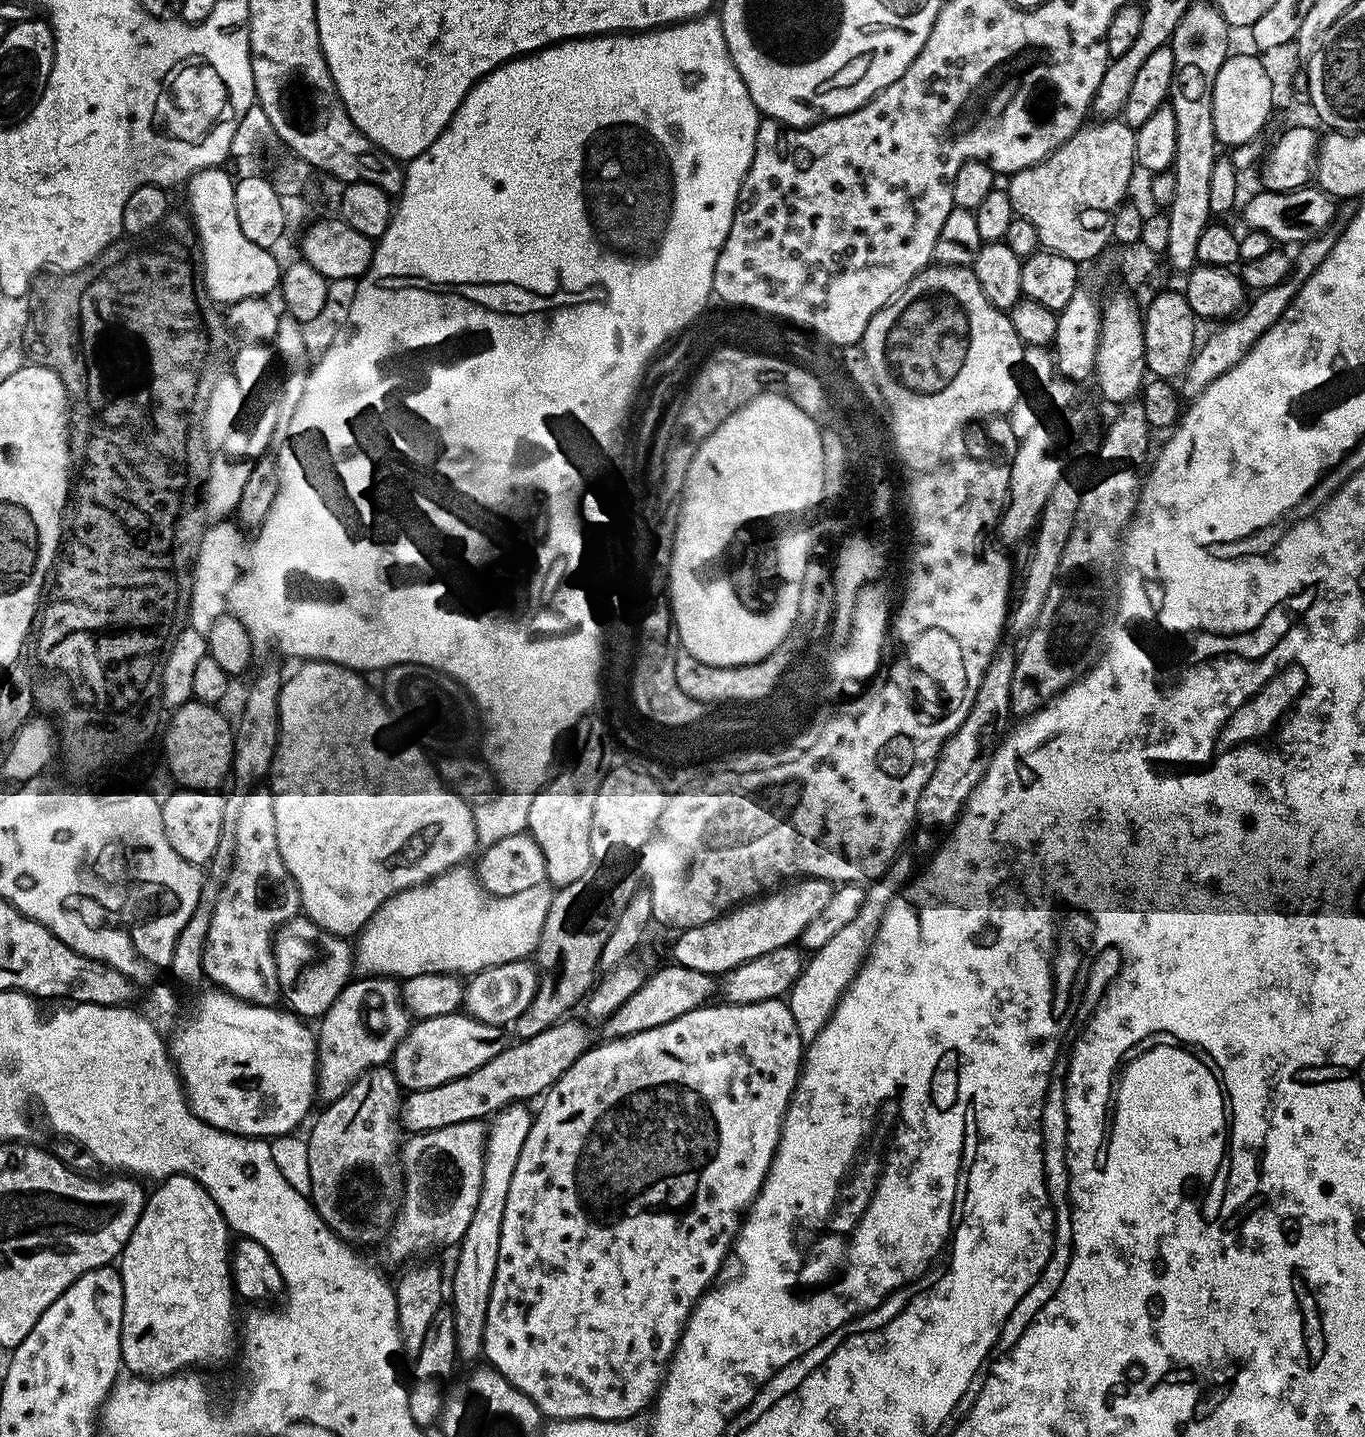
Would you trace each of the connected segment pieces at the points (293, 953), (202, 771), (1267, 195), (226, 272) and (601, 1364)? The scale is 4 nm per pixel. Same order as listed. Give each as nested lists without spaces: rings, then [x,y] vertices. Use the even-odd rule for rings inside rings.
[[[301,914],[287,920],[281,928],[276,929],[272,937],[274,950],[274,966],[278,970],[278,982],[282,989],[282,1000],[295,1015],[301,1018],[319,1018],[338,998],[340,991],[353,979],[354,976],[354,948],[345,937],[335,936],[325,928],[319,928],[314,921]]]
[[[191,699],[171,713],[168,737],[164,740],[164,748],[168,751],[166,764],[183,787],[216,790],[221,787],[220,783],[224,779],[229,779],[234,728],[230,720],[228,724],[227,718],[220,710],[219,707]]]
[[[1318,186],[1295,188],[1289,192],[1259,190],[1244,204],[1244,220],[1253,232],[1264,232],[1274,242],[1300,246],[1322,234],[1335,216],[1337,201]]]
[[[223,167],[203,168],[201,172],[189,176],[186,181],[187,211],[200,245],[204,288],[210,299],[220,306],[275,293],[282,271],[269,249],[254,246],[254,242],[250,242],[246,234],[242,234],[242,226],[238,226],[238,213],[234,206],[236,180],[224,171]]]
[[[783,999],[763,1000],[757,1004],[729,1004],[720,1002],[717,1008],[705,1006],[695,1008],[682,1018],[674,1022],[666,1022],[654,1030],[642,1030],[633,1036],[624,1036],[620,1040],[605,1039],[605,1044],[597,1043],[595,1046],[583,1052],[558,1078],[558,1082],[552,1085],[544,1093],[539,1101],[540,1109],[535,1109],[530,1126],[530,1134],[526,1134],[526,1142],[522,1146],[522,1154],[518,1154],[518,1166],[514,1166],[514,1179],[510,1181],[510,1194],[506,1194],[506,1214],[502,1214],[502,1239],[498,1242],[498,1270],[494,1270],[494,1286],[490,1290],[490,1306],[486,1310],[486,1330],[484,1331],[483,1359],[493,1368],[497,1368],[515,1388],[522,1390],[526,1398],[530,1398],[540,1407],[545,1417],[557,1420],[631,1420],[639,1417],[640,1411],[656,1399],[661,1384],[664,1382],[664,1373],[668,1370],[668,1364],[672,1355],[680,1345],[680,1336],[684,1332],[686,1322],[692,1313],[692,1307],[700,1301],[701,1296],[713,1287],[716,1275],[724,1264],[724,1259],[729,1259],[734,1248],[734,1241],[740,1230],[740,1222],[744,1214],[754,1202],[754,1198],[760,1193],[764,1179],[768,1173],[768,1167],[772,1164],[772,1156],[776,1153],[776,1147],[780,1141],[780,1128],[784,1125],[784,1115],[788,1104],[792,1100],[792,1092],[796,1089],[796,1082],[804,1059],[806,1041],[799,1036],[798,1026],[795,1025],[794,1016]]]

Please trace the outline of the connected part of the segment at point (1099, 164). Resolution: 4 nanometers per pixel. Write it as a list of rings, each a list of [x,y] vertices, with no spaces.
[[[1104,118],[1099,122],[1100,124],[1092,124],[1093,122],[1085,123],[1084,127],[1079,130],[1066,141],[1064,145],[1058,150],[1054,150],[1042,162],[1038,162],[1034,166],[1030,166],[1021,172],[1011,173],[1009,184],[1006,184],[1006,191],[1010,202],[1012,203],[1013,213],[1019,219],[1030,222],[1030,226],[1034,226],[1034,230],[1038,230],[1038,238],[1041,245],[1049,252],[1057,252],[1066,258],[1077,262],[1083,260],[1095,261],[1100,255],[1099,252],[1103,250],[1107,244],[1112,240],[1112,215],[1115,214],[1120,207],[1125,203],[1124,195],[1128,192],[1128,187],[1132,184],[1132,171],[1137,171],[1138,165],[1136,163],[1136,133],[1130,125],[1124,123],[1120,118]]]

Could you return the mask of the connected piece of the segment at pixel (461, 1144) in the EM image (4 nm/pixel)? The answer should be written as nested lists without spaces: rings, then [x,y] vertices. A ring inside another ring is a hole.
[[[471,1120],[470,1122],[454,1122],[454,1126],[442,1126],[442,1130],[430,1130],[429,1132],[418,1132],[409,1135],[407,1139],[403,1141],[402,1147],[398,1152],[398,1163],[402,1173],[402,1199],[397,1207],[396,1215],[386,1232],[386,1241],[388,1240],[388,1256],[392,1260],[408,1260],[404,1262],[412,1262],[417,1258],[424,1258],[427,1252],[432,1252],[435,1248],[440,1248],[443,1244],[452,1244],[451,1246],[459,1245],[461,1238],[466,1234],[466,1226],[470,1226],[470,1218],[474,1218],[474,1206],[478,1206],[478,1194],[482,1190],[482,1166],[484,1165],[484,1142],[486,1139],[486,1124],[484,1120]]]

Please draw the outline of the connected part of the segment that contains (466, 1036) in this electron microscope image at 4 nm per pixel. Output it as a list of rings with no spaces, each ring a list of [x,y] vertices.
[[[455,1012],[438,1018],[416,1020],[409,1027],[402,1042],[398,1042],[390,1067],[401,1089],[408,1092],[442,1086],[442,1082],[462,1078],[478,1070],[478,1066],[486,1066],[486,1062],[490,1062],[490,1058],[494,1058],[506,1046],[504,1033],[506,1032],[503,1027],[488,1025],[467,1014]]]

